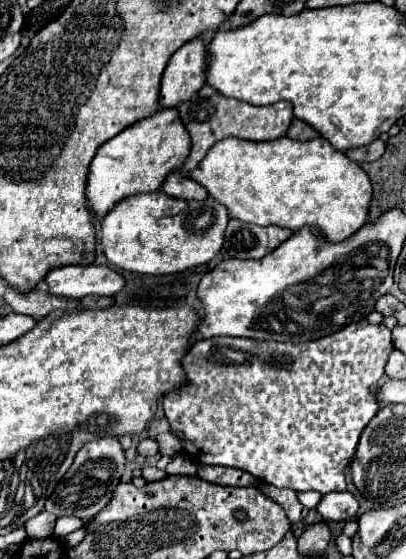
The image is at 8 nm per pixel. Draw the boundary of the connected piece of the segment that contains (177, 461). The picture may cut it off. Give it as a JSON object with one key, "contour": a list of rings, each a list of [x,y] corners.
{"contour":[[[175,454],[165,470],[167,470],[169,476],[171,474],[189,474],[189,476],[195,476],[195,462],[191,462],[185,454]]]}

